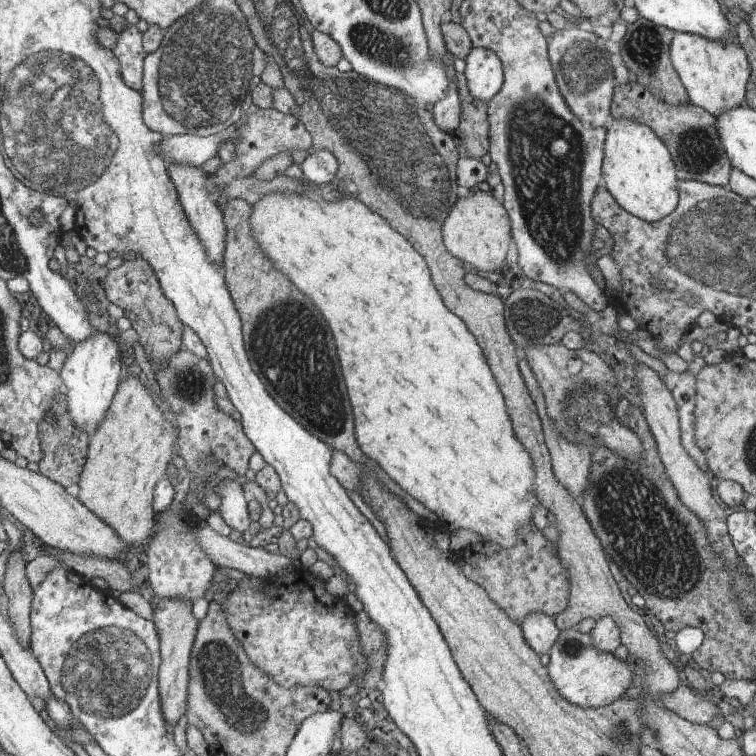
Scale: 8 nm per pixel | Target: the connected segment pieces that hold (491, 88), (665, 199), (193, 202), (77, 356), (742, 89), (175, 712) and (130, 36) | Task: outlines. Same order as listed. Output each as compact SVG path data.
M472 48L466 61L465 78L470 95L490 103L504 85L503 64L493 51Z
M615 119L605 141L603 186L629 214L648 223L669 217L678 203L676 162L662 138L636 119Z
M172 165L170 166L170 175L177 188L177 194L181 202L181 206L198 238L202 244L206 246L208 258L212 262L217 263L218 267L224 266L222 263L222 256L224 256L224 240L226 239L226 226L225 220L222 220L222 212L218 210L218 206L208 198L208 192L204 188L204 172L201 167L192 167L185 165Z
M98 331L85 342L74 344L74 351L69 354L59 374L64 385L68 412L78 427L92 433L100 426L125 372L119 344L108 334Z
M735 32L731 33L731 40L724 43L701 38L700 35L676 33L668 55L690 104L701 107L716 118L741 106L746 99L751 67L744 48L738 44Z
M162 599L154 604L153 622L157 624L158 636L161 638L161 700L164 716L171 725L184 716L188 710L188 662L190 661L190 648L196 632L196 618L192 616L190 604L180 602L180 599Z
M128 25L124 32L117 34L117 42L112 52L120 62L121 74L126 84L134 91L141 92L142 62L148 57L144 48L144 34L140 34L136 25Z

